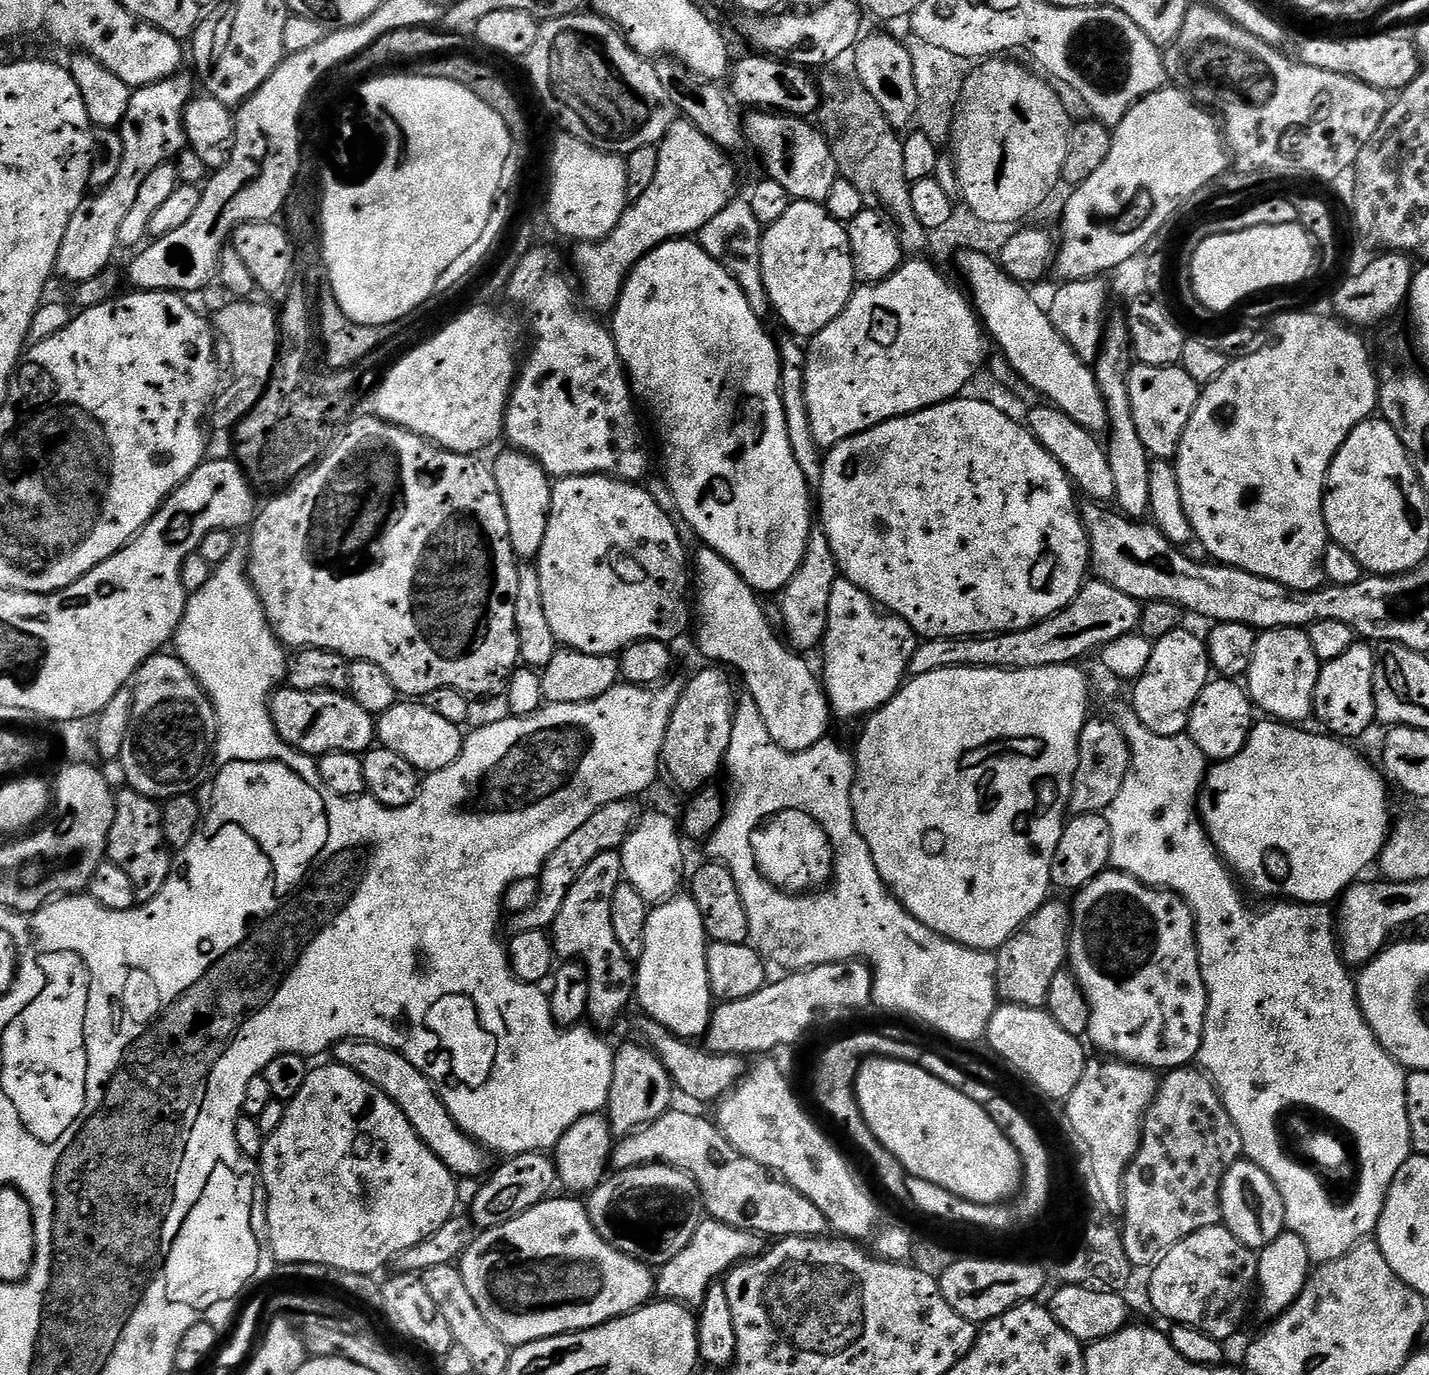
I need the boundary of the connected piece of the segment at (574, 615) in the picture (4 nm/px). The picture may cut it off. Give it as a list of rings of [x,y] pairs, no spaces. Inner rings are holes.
[[[565,476],[557,479],[552,486],[552,509],[548,515],[546,538],[542,538],[542,550],[538,557],[540,581],[542,582],[542,602],[550,630],[554,630],[557,641],[565,649],[599,656],[616,656],[628,645],[639,640],[663,640],[673,642],[690,628],[690,556],[679,541],[677,530],[671,518],[650,496],[644,486],[627,480],[617,480],[615,476]]]

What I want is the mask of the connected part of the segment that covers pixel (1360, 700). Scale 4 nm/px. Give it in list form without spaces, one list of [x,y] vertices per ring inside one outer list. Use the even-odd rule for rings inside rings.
[[[1357,642],[1342,654],[1342,658],[1327,661],[1320,669],[1314,701],[1315,719],[1325,724],[1327,731],[1337,738],[1360,736],[1371,724],[1377,723],[1374,702],[1374,674],[1376,653],[1368,642]]]

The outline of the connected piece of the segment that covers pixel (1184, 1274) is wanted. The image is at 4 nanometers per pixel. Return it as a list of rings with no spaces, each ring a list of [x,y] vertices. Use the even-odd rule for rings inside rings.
[[[1223,1223],[1198,1230],[1190,1238],[1182,1238],[1151,1269],[1148,1280],[1148,1300],[1162,1319],[1172,1324],[1185,1324],[1210,1334],[1221,1342],[1239,1330],[1248,1316],[1248,1303],[1253,1303],[1257,1291],[1257,1253],[1248,1248]]]

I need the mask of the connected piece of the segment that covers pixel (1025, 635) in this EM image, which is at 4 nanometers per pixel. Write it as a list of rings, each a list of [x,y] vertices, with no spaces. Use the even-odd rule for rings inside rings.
[[[1095,578],[1089,579],[1079,594],[1058,614],[1049,620],[1038,622],[1029,628],[1017,632],[998,632],[990,636],[951,636],[950,638],[921,639],[914,650],[914,658],[910,658],[908,676],[934,674],[934,670],[947,668],[1041,668],[1042,666],[1068,666],[1080,662],[1087,652],[1094,653],[1106,645],[1122,638],[1124,635],[1135,633],[1140,626],[1141,601],[1130,598],[1130,594],[1122,594],[1122,590],[1114,590],[1106,582]]]

